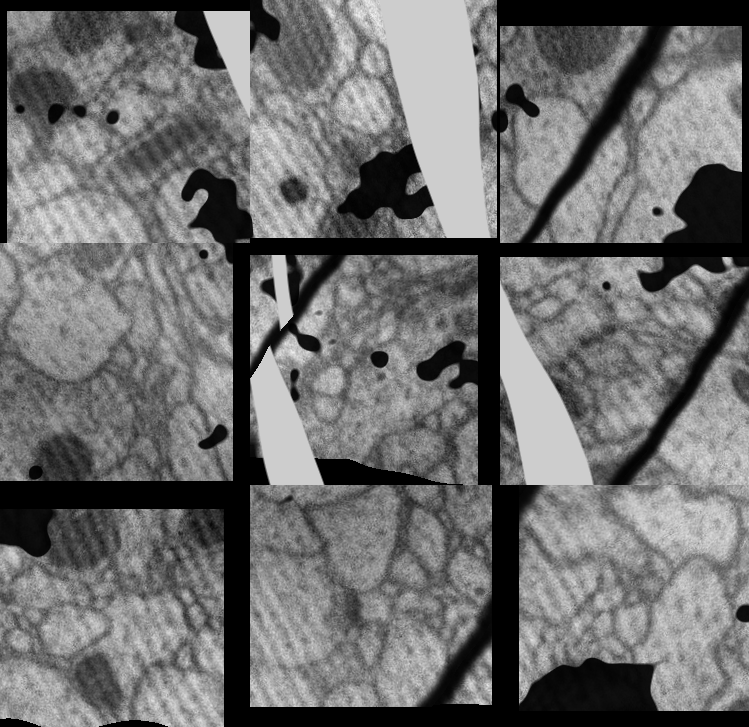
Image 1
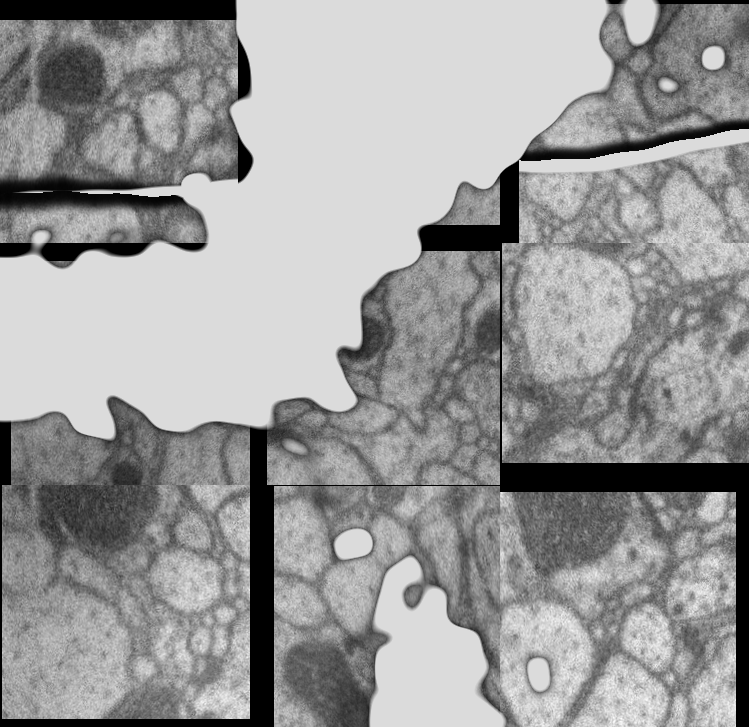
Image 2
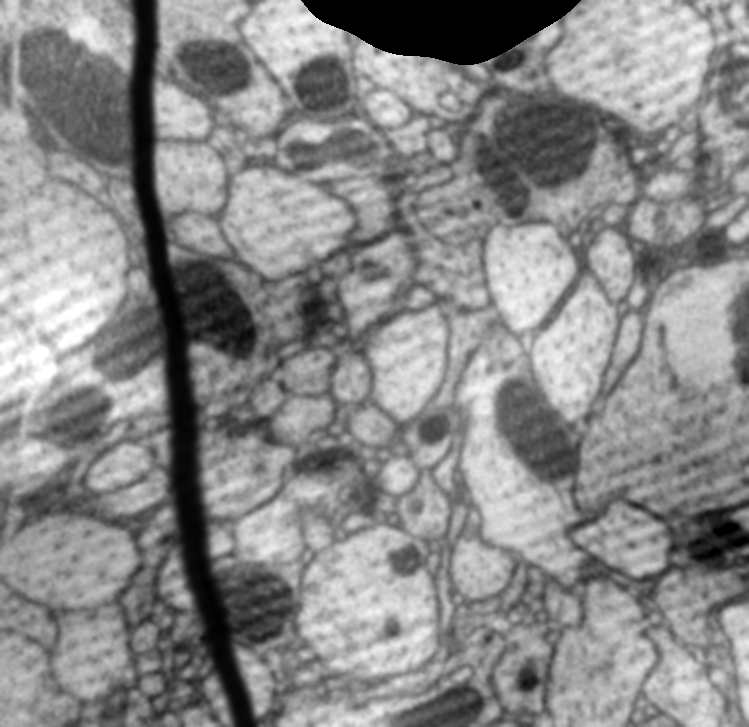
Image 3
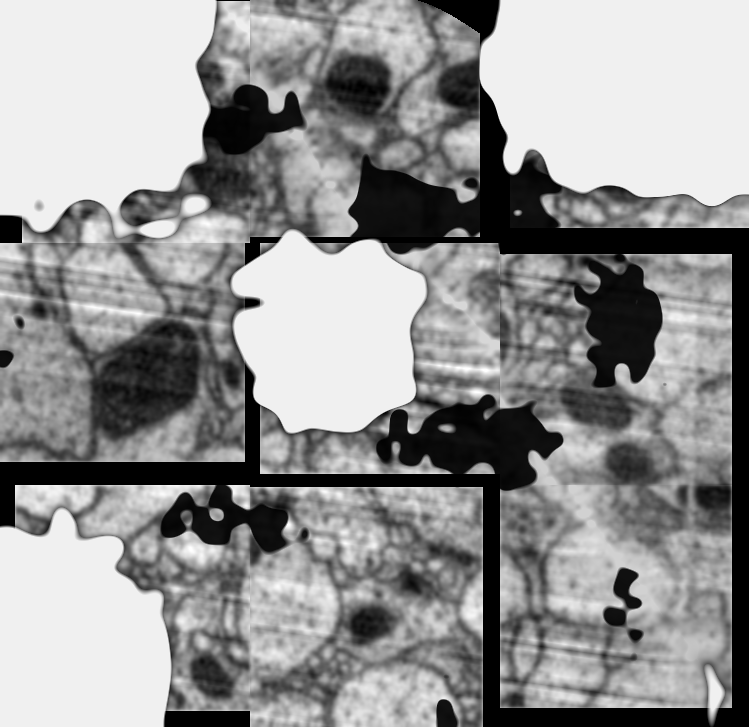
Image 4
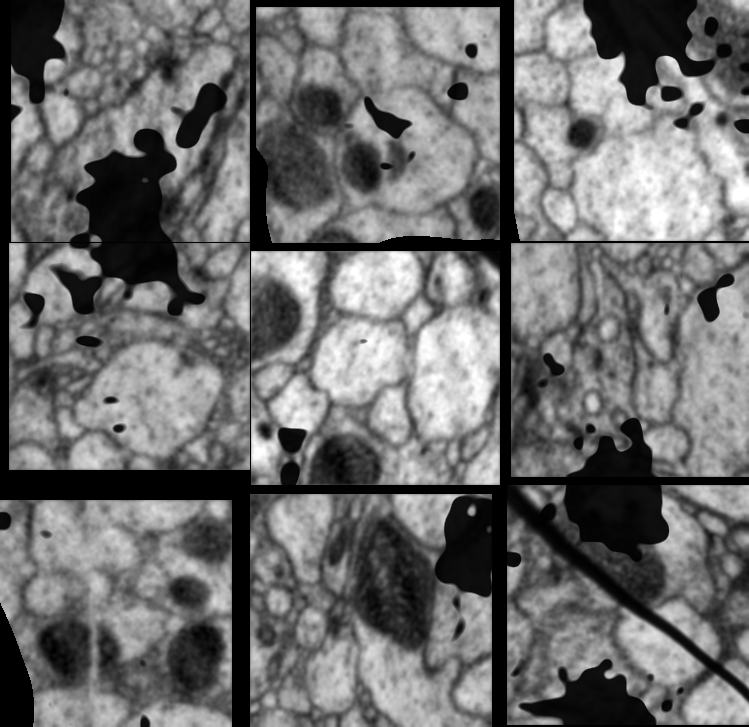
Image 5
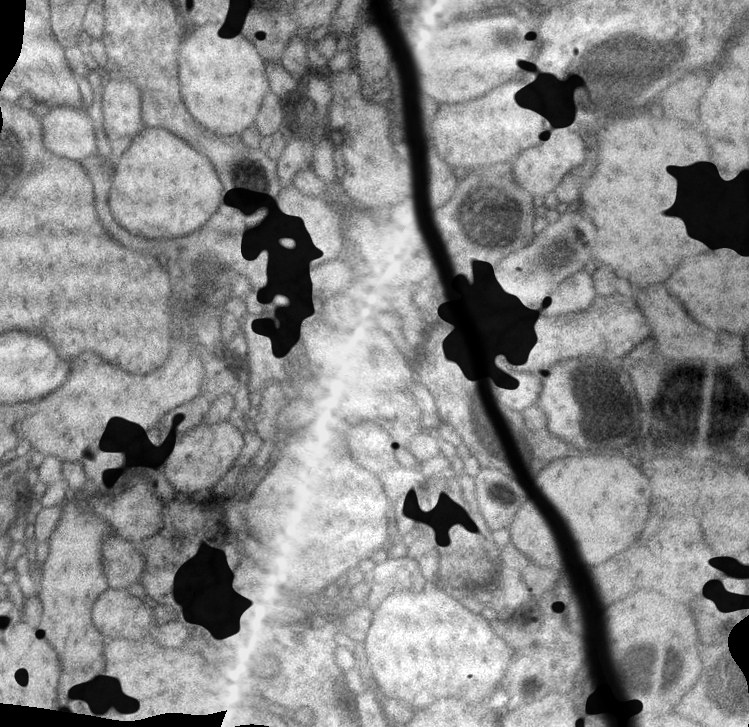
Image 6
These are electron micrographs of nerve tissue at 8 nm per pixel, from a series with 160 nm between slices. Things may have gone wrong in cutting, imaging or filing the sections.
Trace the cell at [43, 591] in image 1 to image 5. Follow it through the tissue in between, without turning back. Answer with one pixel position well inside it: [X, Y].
[654, 391]

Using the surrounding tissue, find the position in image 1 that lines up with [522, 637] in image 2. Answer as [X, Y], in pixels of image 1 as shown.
[541, 124]

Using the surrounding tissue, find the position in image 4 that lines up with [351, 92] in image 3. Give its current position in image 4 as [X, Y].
[333, 80]

